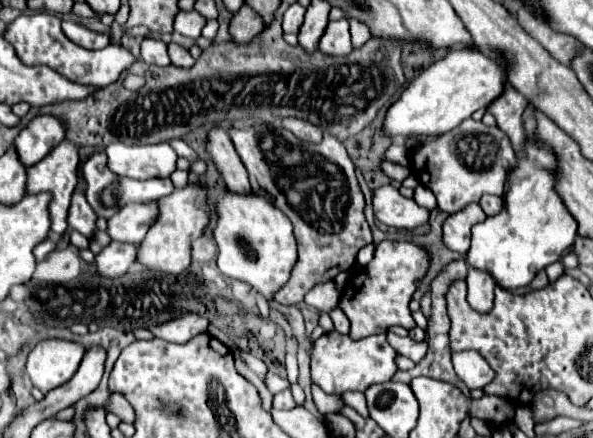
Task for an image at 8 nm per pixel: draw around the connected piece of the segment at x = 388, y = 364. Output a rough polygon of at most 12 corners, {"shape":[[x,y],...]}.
{"shape":[[387,333],[313,344],[311,380],[365,392],[397,372]]}

